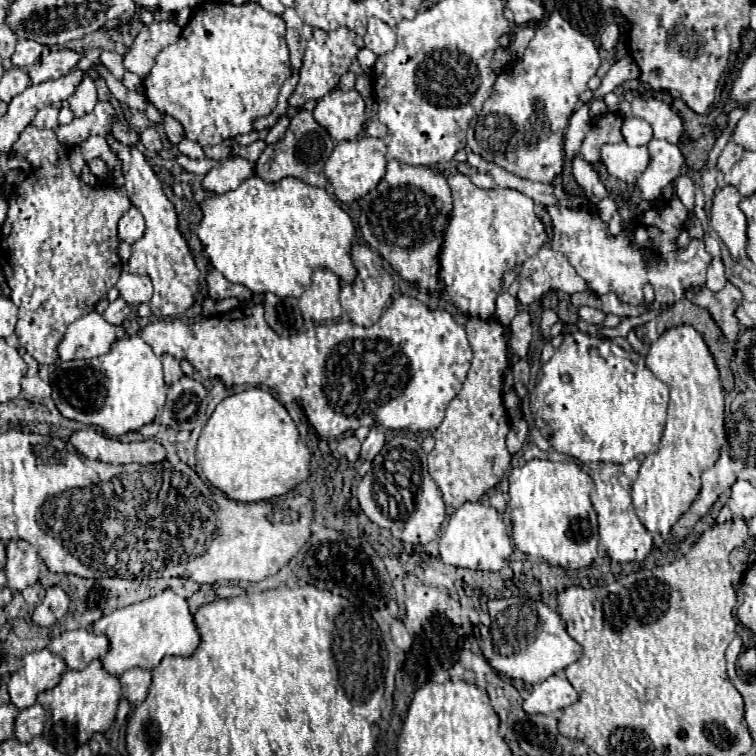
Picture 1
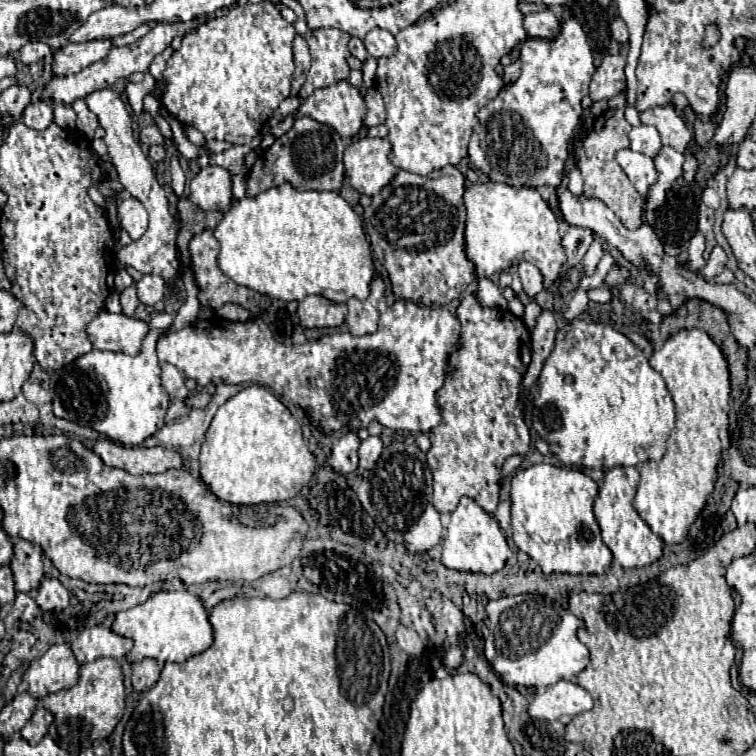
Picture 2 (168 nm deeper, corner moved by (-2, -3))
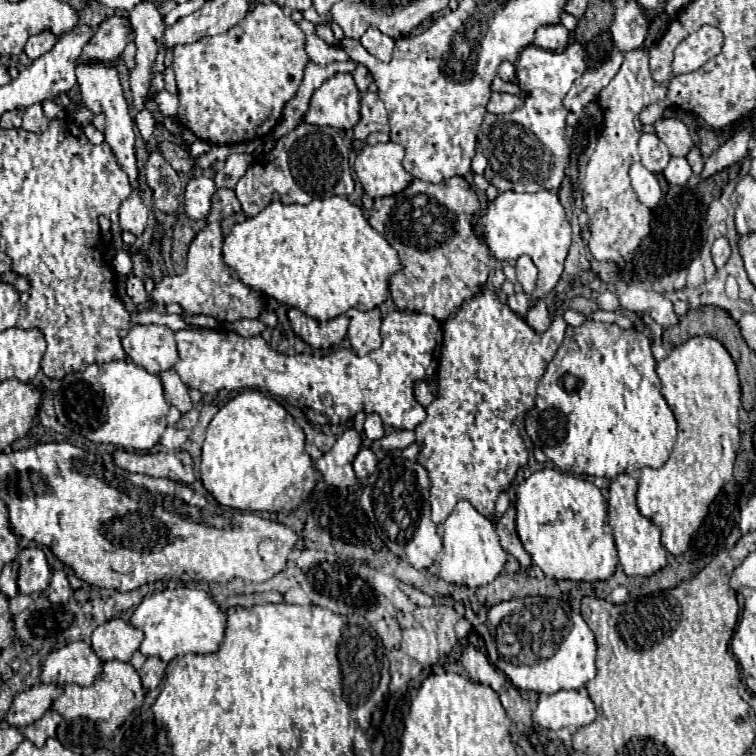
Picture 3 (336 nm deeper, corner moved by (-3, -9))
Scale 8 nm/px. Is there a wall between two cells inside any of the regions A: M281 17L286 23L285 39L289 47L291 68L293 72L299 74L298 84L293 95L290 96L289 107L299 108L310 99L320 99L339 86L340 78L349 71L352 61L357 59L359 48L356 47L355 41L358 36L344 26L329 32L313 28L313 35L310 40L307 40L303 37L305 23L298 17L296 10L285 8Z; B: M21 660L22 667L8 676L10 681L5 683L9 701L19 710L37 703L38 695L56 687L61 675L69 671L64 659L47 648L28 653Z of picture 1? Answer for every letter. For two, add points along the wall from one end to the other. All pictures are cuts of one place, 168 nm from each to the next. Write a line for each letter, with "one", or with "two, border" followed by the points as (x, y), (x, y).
A: two, border (307, 40), (302, 57), (299, 73)
B: one

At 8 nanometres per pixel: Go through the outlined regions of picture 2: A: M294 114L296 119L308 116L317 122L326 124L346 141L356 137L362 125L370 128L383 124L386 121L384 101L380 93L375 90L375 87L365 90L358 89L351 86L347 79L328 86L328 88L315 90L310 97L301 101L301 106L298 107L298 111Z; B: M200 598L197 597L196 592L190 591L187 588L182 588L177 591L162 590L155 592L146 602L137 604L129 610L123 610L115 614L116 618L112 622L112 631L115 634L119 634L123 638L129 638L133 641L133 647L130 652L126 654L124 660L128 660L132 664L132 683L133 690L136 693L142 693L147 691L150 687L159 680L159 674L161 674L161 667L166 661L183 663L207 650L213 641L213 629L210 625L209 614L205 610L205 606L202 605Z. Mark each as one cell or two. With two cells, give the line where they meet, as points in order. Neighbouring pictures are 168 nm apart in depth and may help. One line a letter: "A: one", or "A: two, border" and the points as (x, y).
A: two, border (362, 90), (366, 109), (362, 120), (363, 124)
B: two, border (132, 664), (145, 657), (149, 657), (161, 666)

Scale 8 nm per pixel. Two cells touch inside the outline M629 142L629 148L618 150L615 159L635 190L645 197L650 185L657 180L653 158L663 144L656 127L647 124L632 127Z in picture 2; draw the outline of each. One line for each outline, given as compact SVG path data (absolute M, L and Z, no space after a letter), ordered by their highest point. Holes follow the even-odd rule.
M647 124L632 127L632 131L629 133L629 142L631 150L649 156L649 158L654 158L663 145L656 127Z
M631 148L618 150L615 155L616 162L626 173L630 183L642 197L645 197L650 185L657 180L657 172L653 164L653 158L634 152Z

